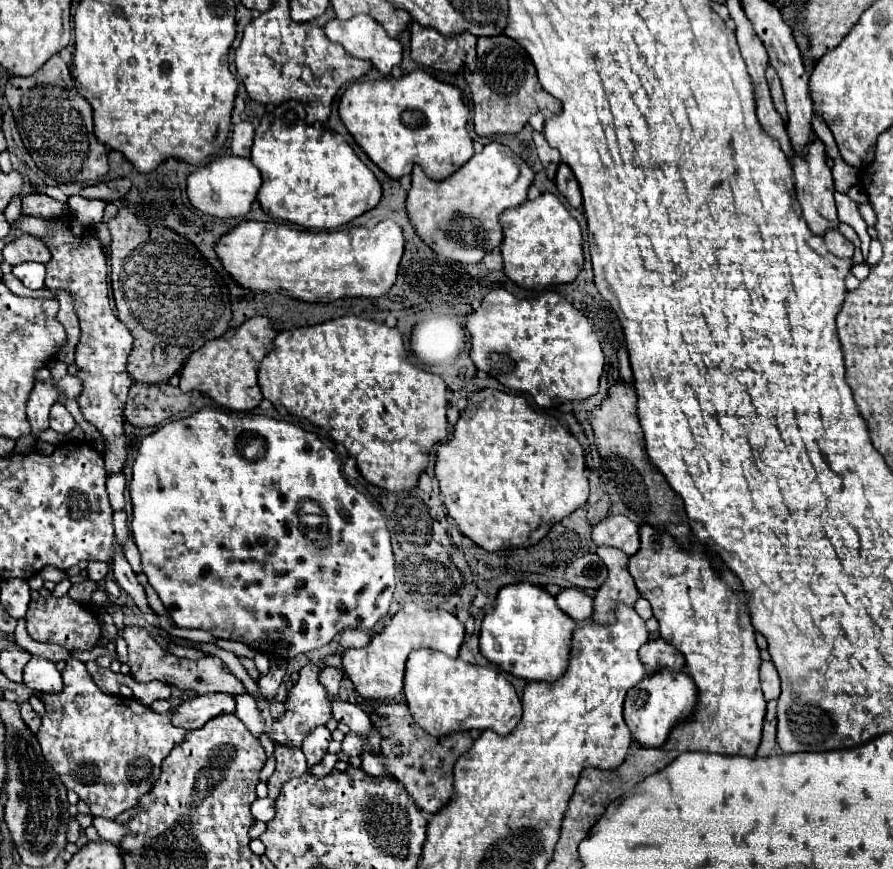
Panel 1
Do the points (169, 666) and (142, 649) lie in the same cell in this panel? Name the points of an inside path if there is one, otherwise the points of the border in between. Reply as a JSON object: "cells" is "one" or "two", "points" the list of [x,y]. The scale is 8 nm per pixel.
{"cells":"one","points":[[155,663]]}

